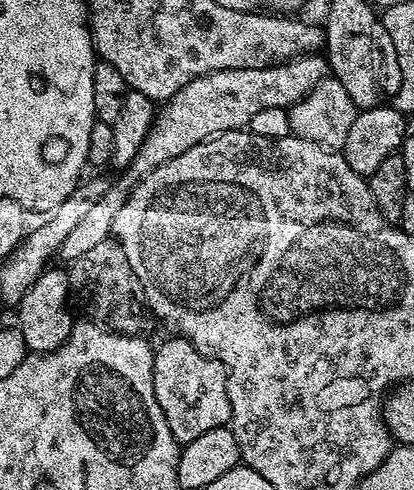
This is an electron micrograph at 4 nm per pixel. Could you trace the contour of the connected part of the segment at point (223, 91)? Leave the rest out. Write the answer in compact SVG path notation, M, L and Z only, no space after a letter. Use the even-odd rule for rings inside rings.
M323 54L297 55L287 63L278 67L259 67L258 69L226 69L215 71L209 75L190 81L178 93L163 104L164 107L155 112L152 128L146 133L138 153L131 163L119 172L120 180L113 182L107 193L93 207L70 233L61 241L58 255L64 261L77 259L86 253L86 249L94 249L104 239L109 238L112 222L118 215L118 209L128 199L128 194L144 176L158 169L174 157L186 153L194 145L220 135L224 131L238 131L247 128L256 114L262 109L292 107L310 89L317 87L324 79L329 78L330 66Z

